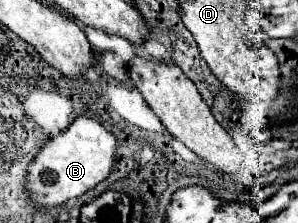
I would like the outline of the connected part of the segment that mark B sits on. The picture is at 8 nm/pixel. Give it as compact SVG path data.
M78 116L68 130L52 138L28 168L26 188L38 206L60 206L106 180L118 162L118 138L94 118Z

